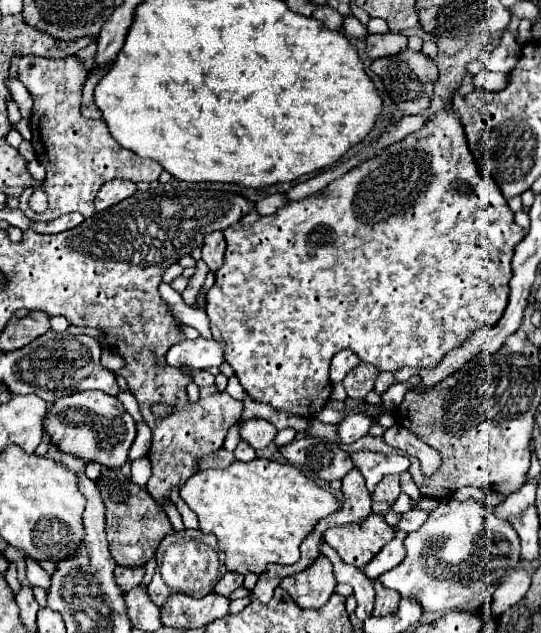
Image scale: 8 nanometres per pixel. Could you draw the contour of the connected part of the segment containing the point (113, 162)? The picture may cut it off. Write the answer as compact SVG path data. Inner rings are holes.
M22 55L18 65L18 79L24 83L28 93L34 99L32 105L32 147L38 161L46 167L46 179L42 181L42 189L48 197L48 209L44 213L34 213L28 207L28 199L34 189L24 189L20 195L22 213L38 223L38 221L54 221L60 215L78 211L86 219L94 215L94 199L98 189L112 179L130 179L134 183L146 181L152 183L160 177L162 165L152 159L142 159L136 153L120 147L112 135L108 133L102 119L92 121L80 115L80 97L82 87L86 83L88 69L82 65L78 57L64 59L46 59Z

